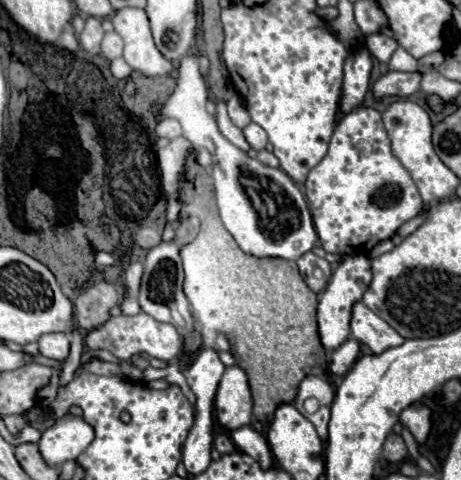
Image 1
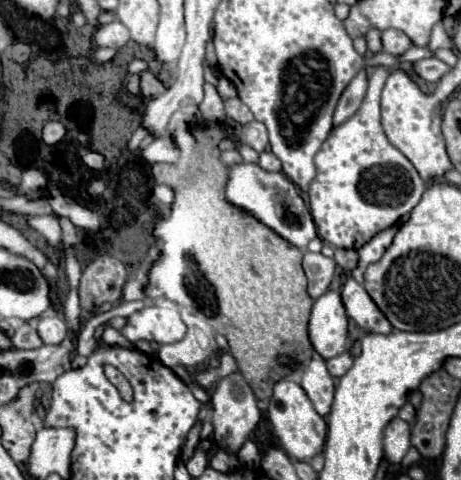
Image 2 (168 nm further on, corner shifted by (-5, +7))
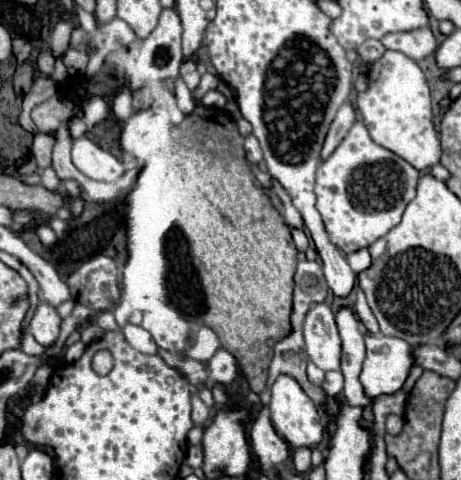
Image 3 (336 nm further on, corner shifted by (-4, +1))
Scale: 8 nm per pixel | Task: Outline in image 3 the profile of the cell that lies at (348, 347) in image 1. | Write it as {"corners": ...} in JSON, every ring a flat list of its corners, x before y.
{"corners":[[326,372,326,380,322,382,322,390,328,394,328,396,336,396,344,386,344,376,342,372]]}

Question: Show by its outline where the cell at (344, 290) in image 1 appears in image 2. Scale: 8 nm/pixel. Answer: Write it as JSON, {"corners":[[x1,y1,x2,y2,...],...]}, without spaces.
{"corners":[[329,290,315,300,309,320,309,338,321,358,329,360,347,350,349,318,341,300,341,290]]}

